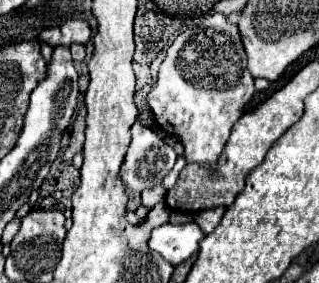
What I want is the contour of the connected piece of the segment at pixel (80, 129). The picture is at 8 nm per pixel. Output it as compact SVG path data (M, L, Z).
M83 105L76 113L75 121L72 124L70 143L63 153L63 162L65 165L71 165L74 156L83 148L85 141L87 109Z

